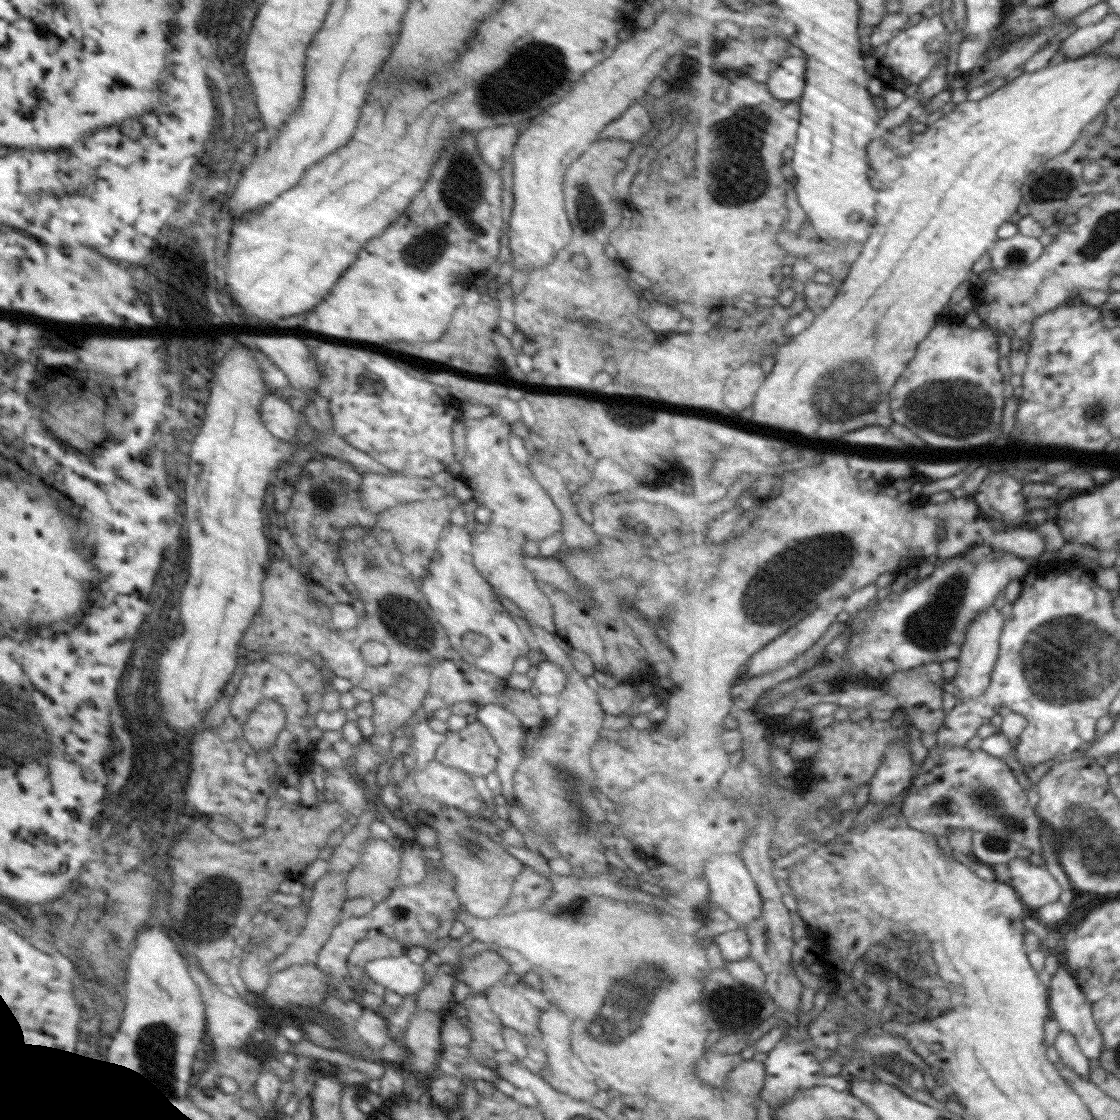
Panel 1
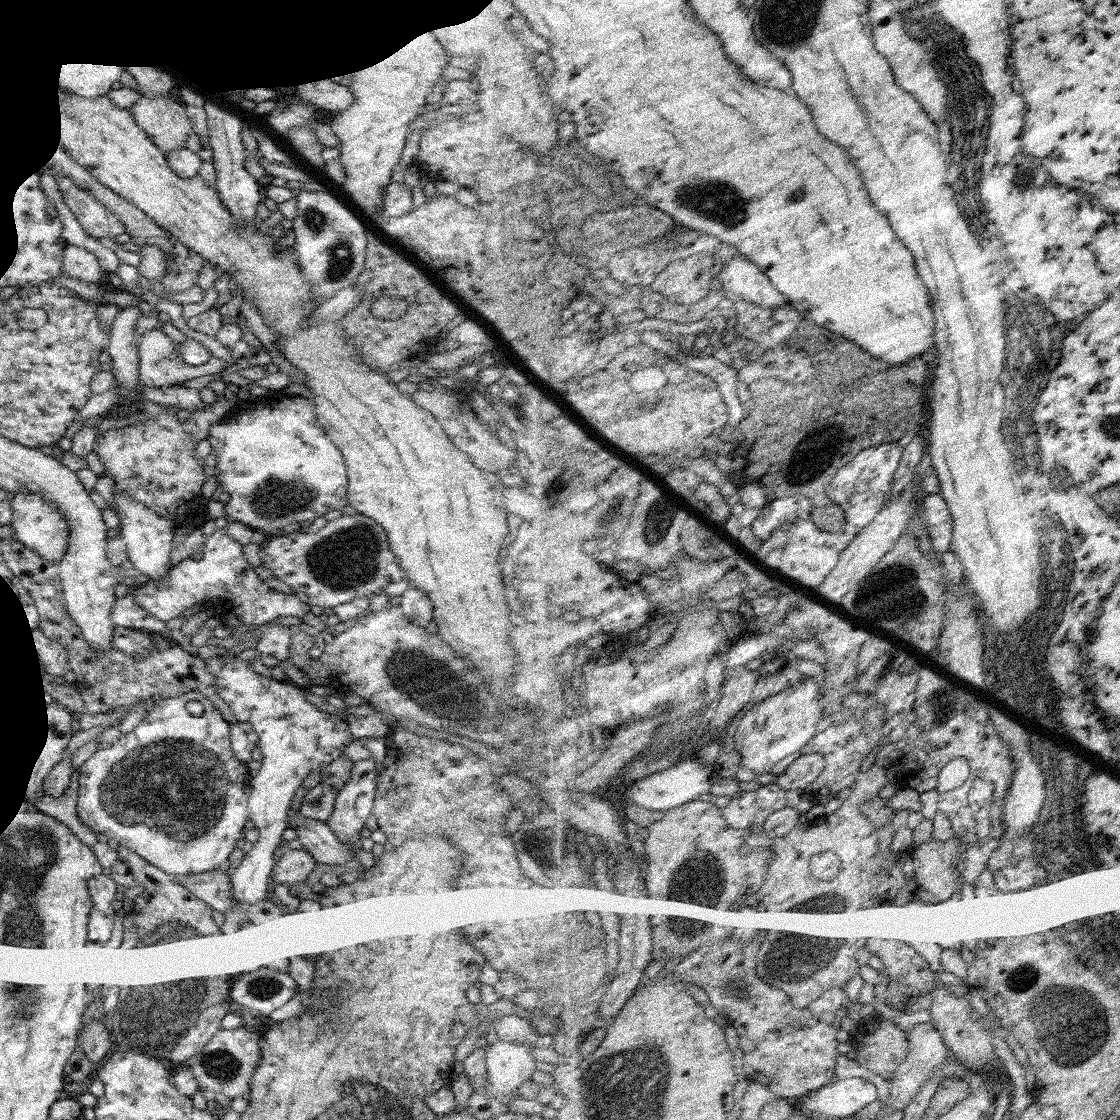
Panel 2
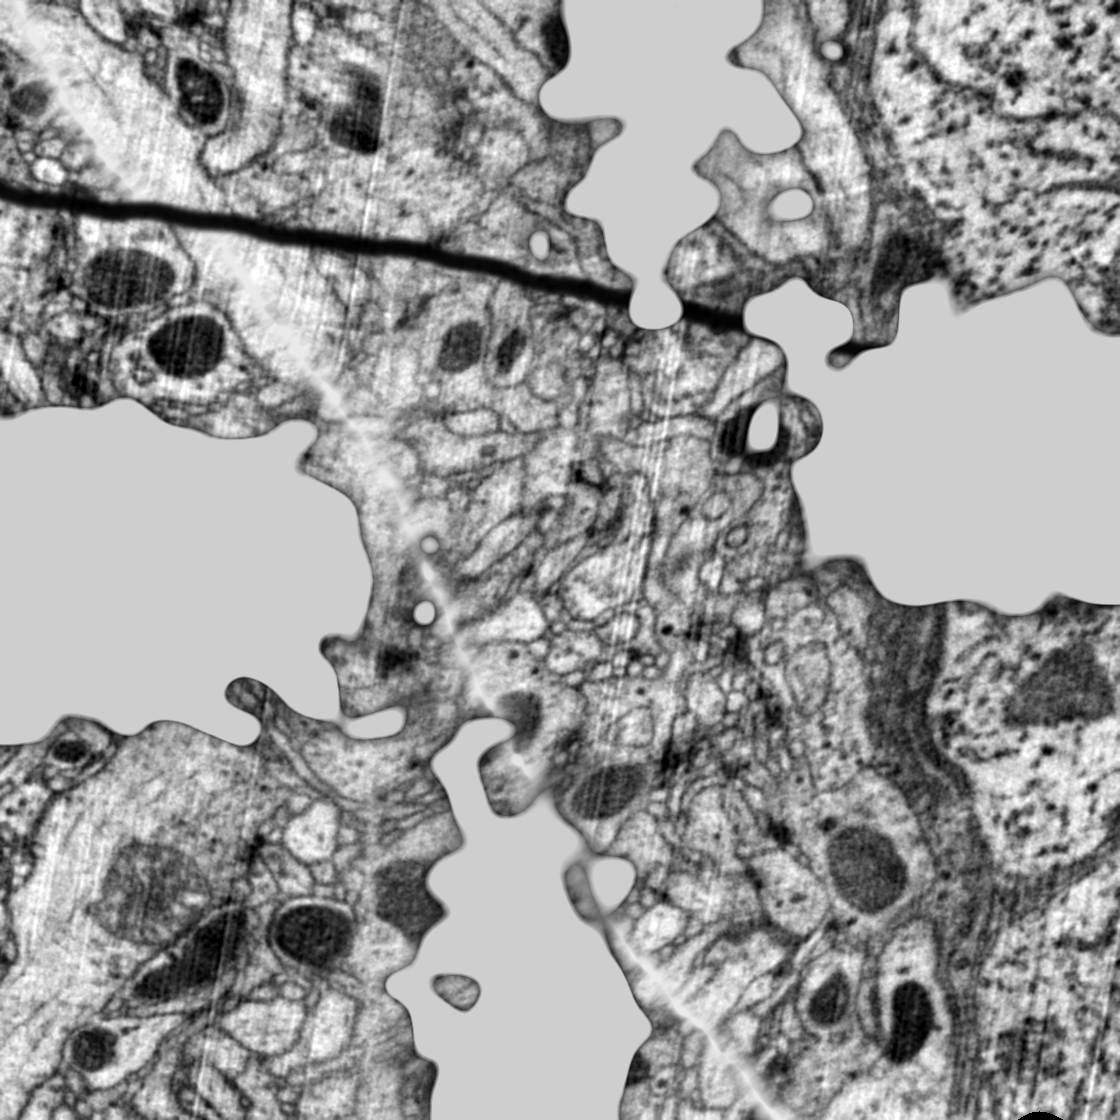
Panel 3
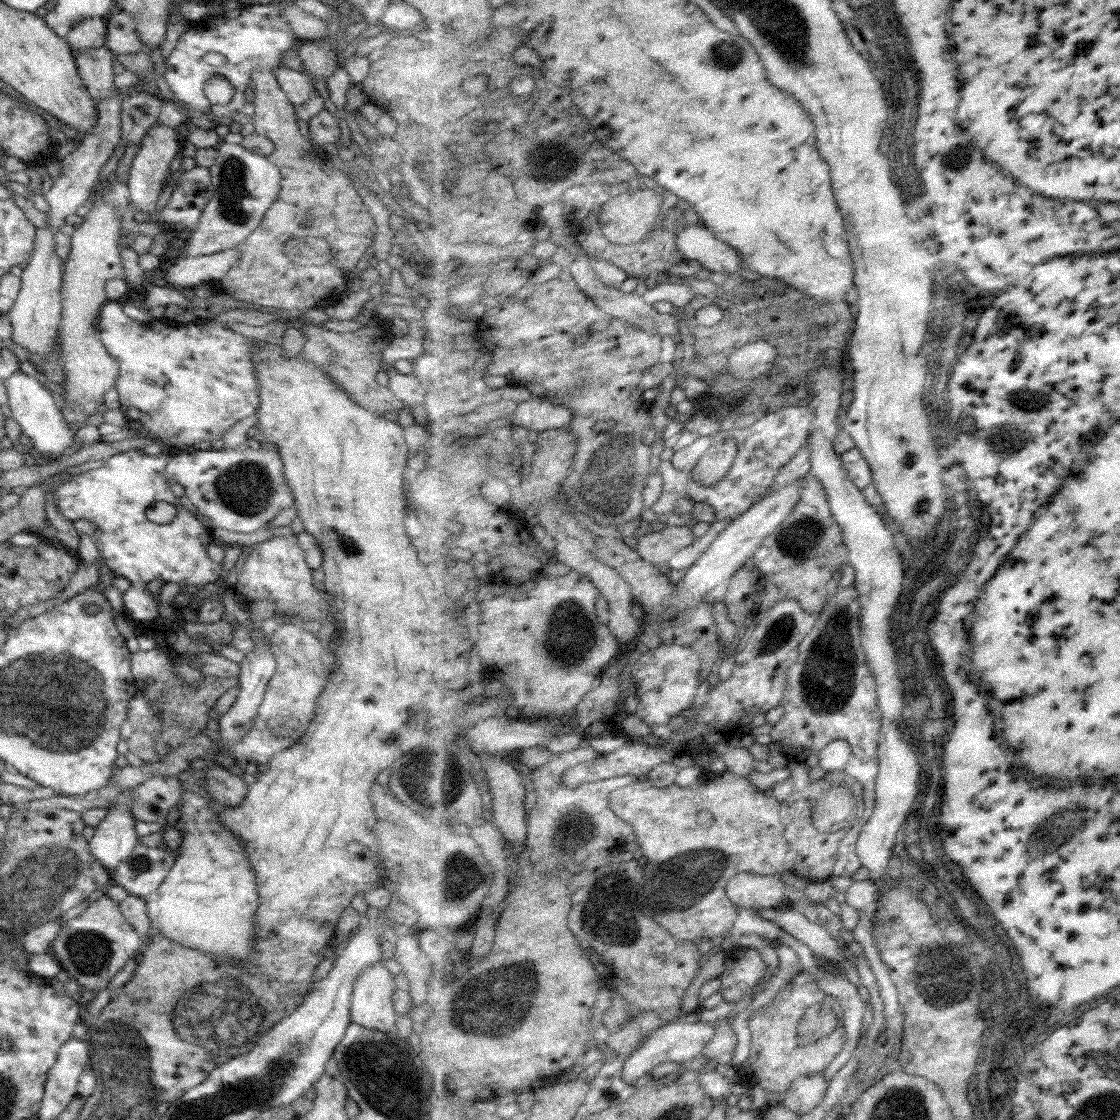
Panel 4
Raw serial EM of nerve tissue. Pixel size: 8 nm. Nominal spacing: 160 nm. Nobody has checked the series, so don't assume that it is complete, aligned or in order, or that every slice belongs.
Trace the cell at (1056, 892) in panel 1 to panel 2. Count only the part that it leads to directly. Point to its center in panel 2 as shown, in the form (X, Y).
(222, 1067)

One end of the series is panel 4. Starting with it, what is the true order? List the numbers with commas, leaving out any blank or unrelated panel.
4, 2, 3, 1

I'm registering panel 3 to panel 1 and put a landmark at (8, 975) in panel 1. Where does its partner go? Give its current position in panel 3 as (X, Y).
(1058, 937)

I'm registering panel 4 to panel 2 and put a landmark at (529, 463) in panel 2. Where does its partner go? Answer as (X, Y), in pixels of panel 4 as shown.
(430, 413)

